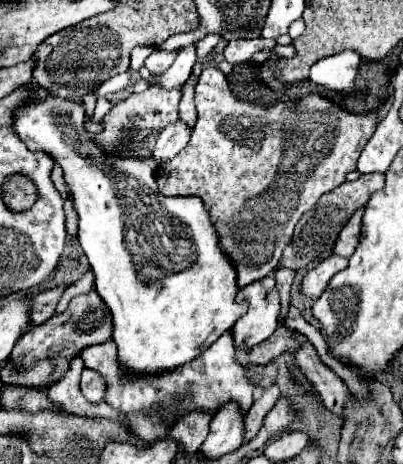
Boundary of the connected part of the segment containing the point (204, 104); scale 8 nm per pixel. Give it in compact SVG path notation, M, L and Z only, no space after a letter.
M205 66L201 70L195 88L195 106L199 116L189 144L169 160L163 170L157 170L159 192L165 196L201 198L205 210L211 212L211 224L223 240L221 246L225 248L225 256L231 256L229 260L237 264L237 286L243 288L275 270L283 248L293 236L297 220L317 204L321 194L343 184L345 176L357 168L357 158L375 132L377 112L363 116L349 114L319 94L307 94L297 102L287 100L263 108L235 98L227 86L227 78L215 66Z

